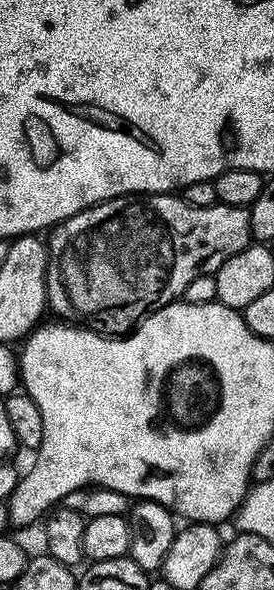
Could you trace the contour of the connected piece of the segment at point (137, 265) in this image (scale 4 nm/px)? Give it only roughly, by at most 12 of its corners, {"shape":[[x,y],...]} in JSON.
{"shape":[[118,197],[50,237],[44,301],[110,331],[159,308],[169,225]]}

